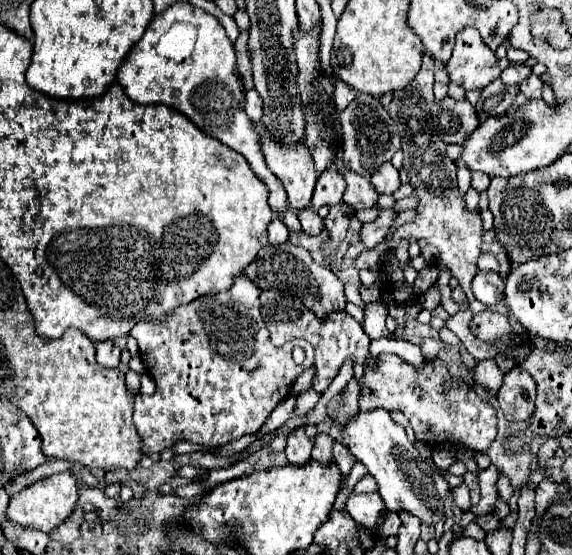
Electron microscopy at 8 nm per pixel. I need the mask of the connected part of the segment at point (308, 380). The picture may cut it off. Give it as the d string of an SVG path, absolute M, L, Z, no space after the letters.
M310 368L310 370L306 370L298 380L296 380L296 386L292 388L292 392L296 392L296 394L302 394L302 392L306 392L306 390L310 390L312 388L312 380L314 380L314 368Z

